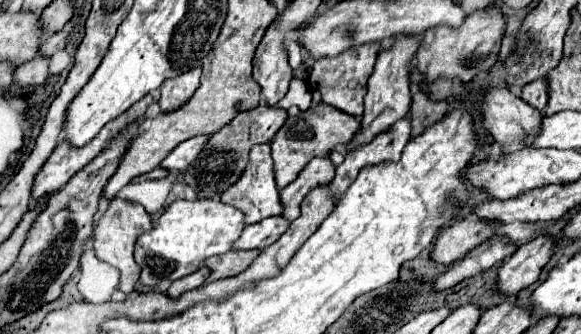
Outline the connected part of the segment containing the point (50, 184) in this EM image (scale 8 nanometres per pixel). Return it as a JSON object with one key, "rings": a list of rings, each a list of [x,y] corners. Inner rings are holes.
{"rings":[[[145,96],[143,100],[139,100],[137,104],[133,104],[131,106],[131,110],[129,112],[125,112],[125,114],[121,114],[117,120],[113,120],[113,122],[109,122],[109,124],[105,124],[103,128],[101,128],[101,132],[89,142],[89,144],[85,144],[83,148],[77,148],[77,150],[69,150],[67,146],[63,146],[63,144],[59,144],[55,150],[53,150],[53,154],[47,158],[47,162],[43,164],[43,168],[37,172],[37,176],[35,176],[35,182],[33,182],[33,188],[31,188],[31,206],[35,206],[43,196],[49,196],[49,194],[55,194],[57,190],[61,190],[67,182],[69,182],[69,178],[73,176],[73,174],[77,174],[85,164],[89,164],[93,158],[95,158],[95,154],[99,152],[99,150],[103,150],[103,146],[105,146],[105,142],[109,142],[109,138],[113,138],[113,136],[117,136],[119,134],[119,130],[123,130],[127,124],[131,124],[133,120],[139,120],[139,118],[143,118],[143,114],[145,114],[145,110],[147,110],[147,106],[153,102],[153,98],[151,96]]]}

